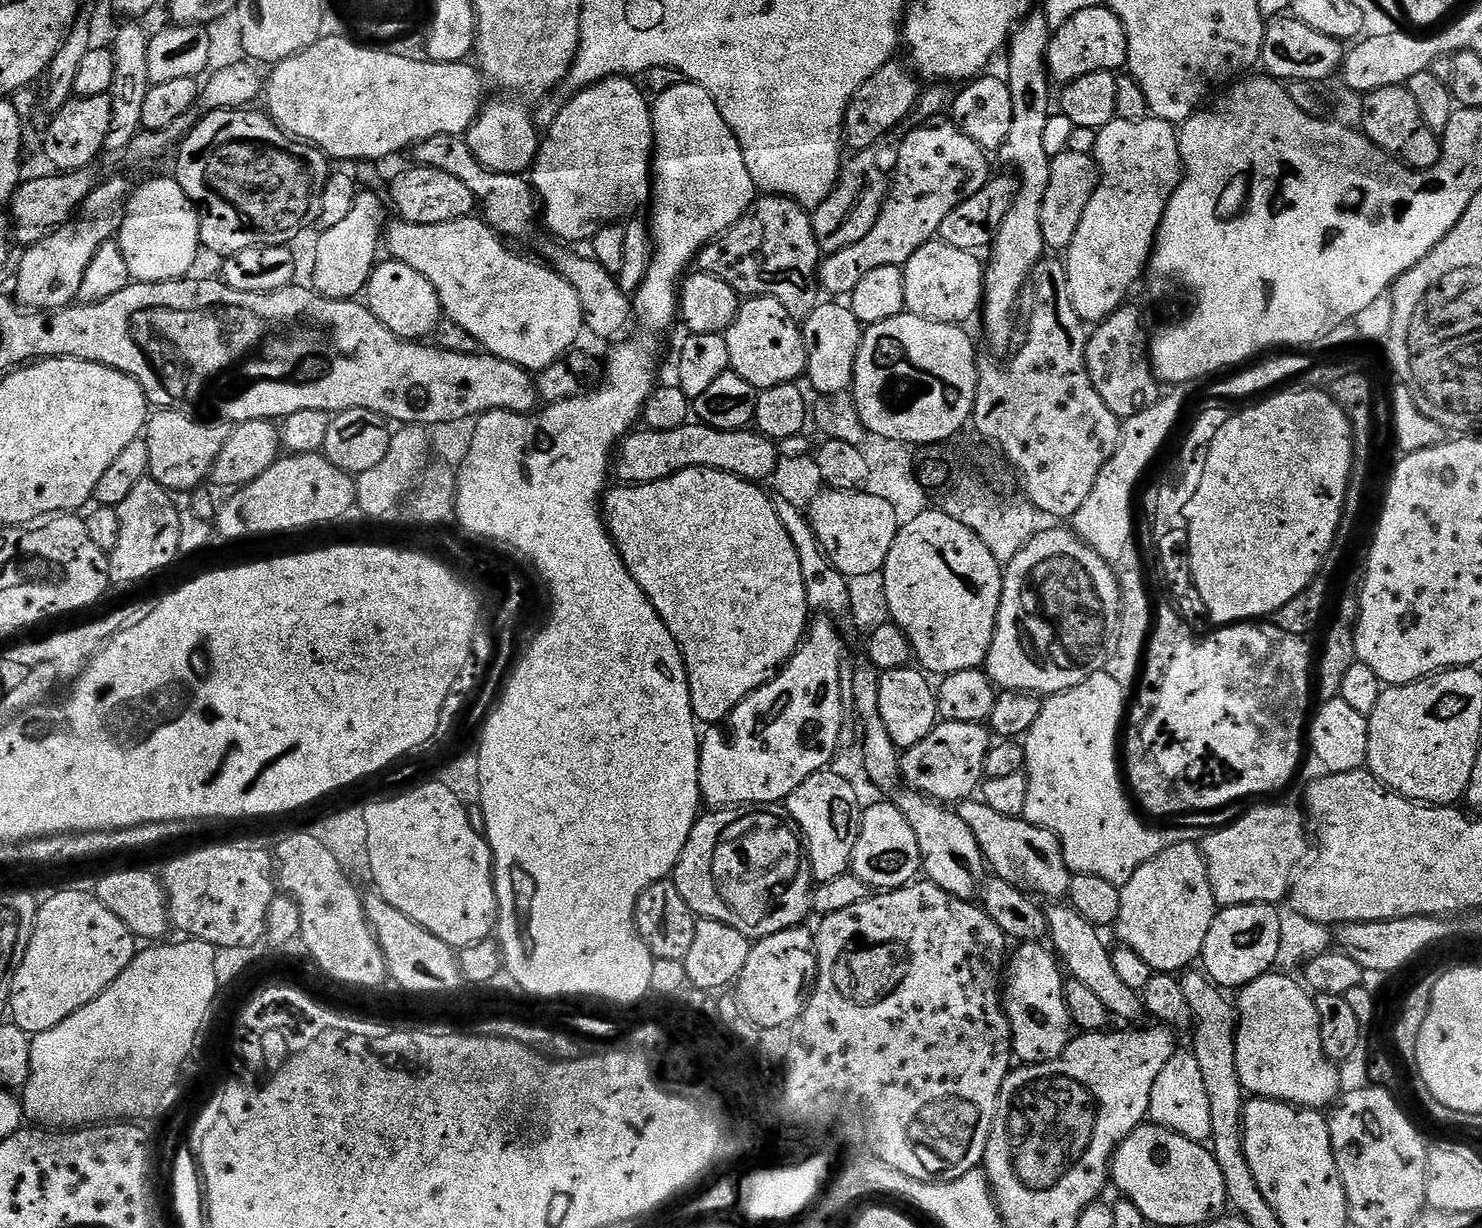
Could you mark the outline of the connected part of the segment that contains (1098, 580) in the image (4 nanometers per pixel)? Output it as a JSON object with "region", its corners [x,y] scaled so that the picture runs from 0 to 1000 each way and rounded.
{"region":[[[710,428],[713,430],[707,430],[700,432],[695,442],[694,442],[684,455],[679,457],[679,462],[677,463],[677,476],[676,477],[676,487],[673,493],[673,503],[672,504],[672,512],[671,513],[671,520],[669,525],[667,530],[665,538],[665,546],[669,556],[673,561],[679,562],[682,564],[695,564],[702,568],[706,568],[713,566],[714,564],[719,564],[725,559],[727,559],[730,555],[733,555],[733,552],[735,552],[740,547],[746,546],[748,535],[749,533],[749,518],[748,521],[748,511],[755,509],[756,507],[756,493],[757,486],[756,484],[756,473],[754,467],[752,465],[751,460],[745,456],[736,446],[735,444],[731,442],[725,432],[718,428]]]}

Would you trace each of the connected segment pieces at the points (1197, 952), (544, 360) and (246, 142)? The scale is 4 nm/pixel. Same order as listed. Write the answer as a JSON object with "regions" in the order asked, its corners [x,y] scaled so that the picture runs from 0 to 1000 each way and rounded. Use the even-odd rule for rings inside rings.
{"regions":[[[[789,686],[782,695],[779,699],[776,699],[776,702],[773,702],[771,705],[768,705],[768,708],[765,708],[765,712],[756,723],[756,730],[757,731],[757,738],[754,741],[754,748],[752,753],[752,760],[756,770],[762,772],[767,777],[769,778],[773,784],[779,787],[783,792],[796,792],[797,790],[801,789],[802,787],[810,781],[812,768],[814,767],[814,761],[816,761],[816,754],[819,751],[822,742],[821,729],[818,727],[818,716],[815,714],[815,701],[813,695],[810,695],[810,691],[807,687],[791,687]]],[[[313,176],[306,181],[295,182],[275,182],[271,178],[265,178],[265,182],[260,186],[261,208],[264,211],[271,212],[287,226],[296,239],[299,257],[314,269],[314,272],[319,274],[329,289],[339,292],[360,305],[365,303],[374,293],[383,291],[387,286],[388,280],[386,279],[391,275],[391,270],[395,270],[394,253],[390,236],[387,236],[387,233],[377,224],[374,218],[366,214],[361,215],[354,208],[343,205],[340,200],[342,198],[326,178],[321,178]]],[[[146,90],[136,94],[132,99],[132,102],[130,103],[130,107],[124,112],[120,119],[119,127],[119,140],[117,139],[117,146],[123,151],[123,155],[130,165],[135,170],[135,198],[138,203],[140,202],[143,205],[146,205],[148,210],[158,207],[161,204],[166,204],[167,202],[179,202],[179,200],[185,200],[186,202],[194,200],[196,195],[198,194],[206,183],[209,182],[209,177],[212,173],[212,167],[214,165],[215,158],[219,154],[223,143],[222,128],[219,127],[215,121],[204,116],[191,107],[184,98],[184,95],[177,90],[170,91],[173,90]]]]}

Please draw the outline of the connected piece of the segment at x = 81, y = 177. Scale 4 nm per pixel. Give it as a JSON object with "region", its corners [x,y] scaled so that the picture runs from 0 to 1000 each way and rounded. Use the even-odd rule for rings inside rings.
{"region":[[[61,136],[54,137],[51,140],[40,140],[35,142],[38,143],[24,143],[22,147],[17,146],[13,152],[11,154],[7,164],[8,176],[7,175],[7,189],[13,200],[21,200],[31,194],[32,190],[38,188],[43,182],[49,178],[50,173],[59,163],[60,158],[65,154],[66,143],[62,141]]]}

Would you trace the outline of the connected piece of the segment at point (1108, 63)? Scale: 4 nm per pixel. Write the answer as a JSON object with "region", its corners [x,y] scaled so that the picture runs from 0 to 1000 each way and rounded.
{"region":[[[747,5],[730,8],[715,24],[711,25],[710,33],[707,36],[707,61],[713,69],[723,68],[723,66],[730,64],[733,60],[739,59],[750,59],[758,56],[761,51],[761,32],[757,18]]]}

